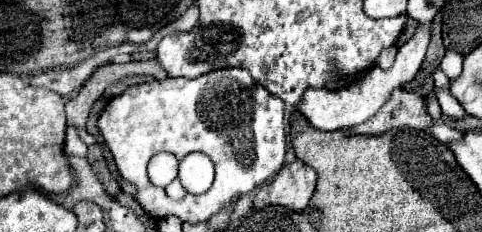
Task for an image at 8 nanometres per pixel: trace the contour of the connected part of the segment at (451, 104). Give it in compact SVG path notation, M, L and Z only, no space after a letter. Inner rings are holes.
M438 89L438 91L436 91L436 99L438 99L444 115L448 115L448 117L452 117L452 119L462 119L462 117L466 115L466 113L462 111L462 105L450 95L448 89Z

